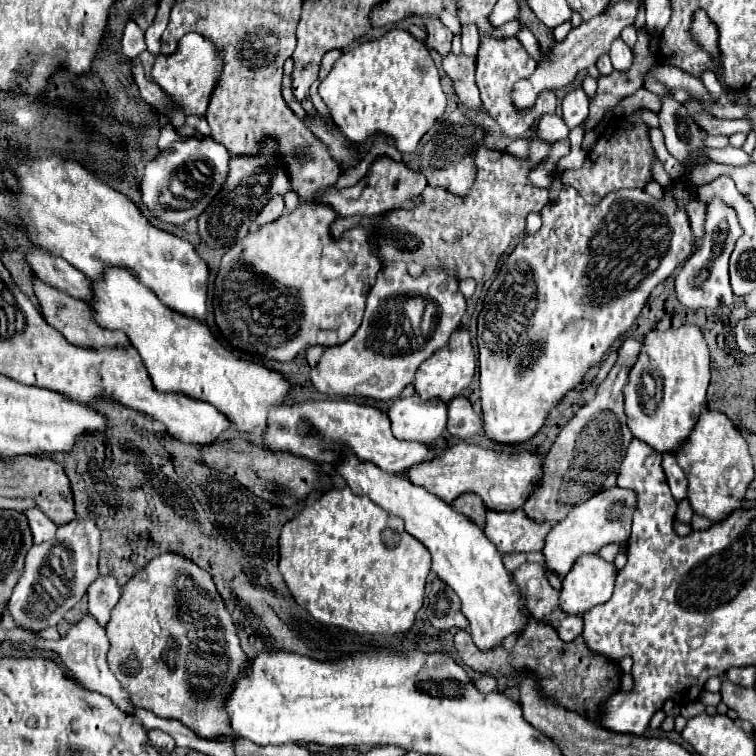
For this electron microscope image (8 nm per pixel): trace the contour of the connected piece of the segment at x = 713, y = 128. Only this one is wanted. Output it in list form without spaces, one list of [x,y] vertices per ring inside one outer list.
[[[707,112],[695,114],[693,120],[699,124],[699,128],[711,136],[731,136],[735,132],[751,132],[751,124],[745,122],[743,118],[739,120],[717,120],[713,116],[709,116]]]

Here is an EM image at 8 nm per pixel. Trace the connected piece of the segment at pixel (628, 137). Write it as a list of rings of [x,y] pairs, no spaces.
[[[639,112],[613,118],[597,144],[587,154],[585,166],[575,170],[577,176],[571,176],[571,170],[561,172],[563,186],[571,186],[579,192],[585,202],[599,202],[607,192],[617,192],[623,188],[645,188],[653,180],[653,146],[649,140],[649,126],[641,120]]]

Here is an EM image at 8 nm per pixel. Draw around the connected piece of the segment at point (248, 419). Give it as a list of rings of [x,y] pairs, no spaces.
[[[107,268],[99,280],[91,280],[93,320],[103,328],[121,328],[131,346],[139,352],[149,378],[159,392],[183,392],[195,400],[205,400],[249,436],[259,436],[267,428],[269,408],[289,398],[289,382],[255,362],[237,358],[237,354],[219,344],[211,330],[189,316],[169,310],[161,300],[145,288],[131,272],[123,268]]]

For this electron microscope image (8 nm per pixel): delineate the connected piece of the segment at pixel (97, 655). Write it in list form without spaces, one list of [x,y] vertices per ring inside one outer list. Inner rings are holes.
[[[85,616],[79,624],[75,624],[65,638],[53,642],[53,640],[31,640],[31,642],[23,642],[21,646],[17,646],[17,650],[21,652],[27,652],[27,650],[53,650],[61,656],[63,664],[73,672],[75,680],[85,686],[87,690],[93,690],[93,692],[99,692],[103,696],[107,696],[121,712],[125,714],[133,714],[135,712],[135,704],[131,700],[131,696],[127,694],[127,690],[119,684],[119,680],[113,676],[113,672],[109,670],[109,664],[107,664],[107,650],[109,650],[109,642],[107,642],[107,636],[105,636],[105,630],[99,628],[99,624],[95,624],[95,620],[91,620],[91,616]]]

